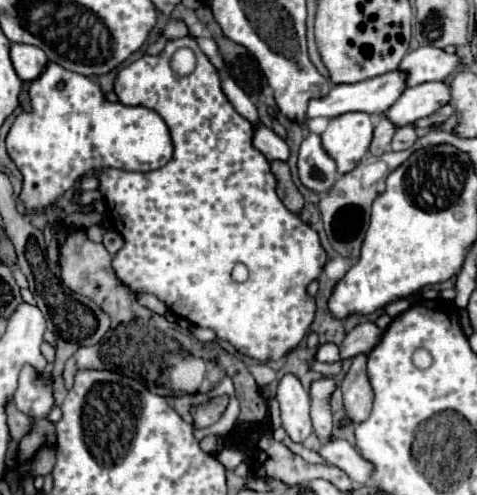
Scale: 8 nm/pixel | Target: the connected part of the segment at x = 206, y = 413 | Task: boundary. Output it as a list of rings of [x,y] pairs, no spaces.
[[[224,396],[224,398],[216,398],[216,400],[214,400],[214,402],[210,402],[208,406],[198,406],[198,408],[192,408],[192,414],[194,414],[194,424],[198,424],[200,428],[214,424],[214,422],[222,416],[222,412],[224,412],[226,404],[228,404],[228,398]]]

